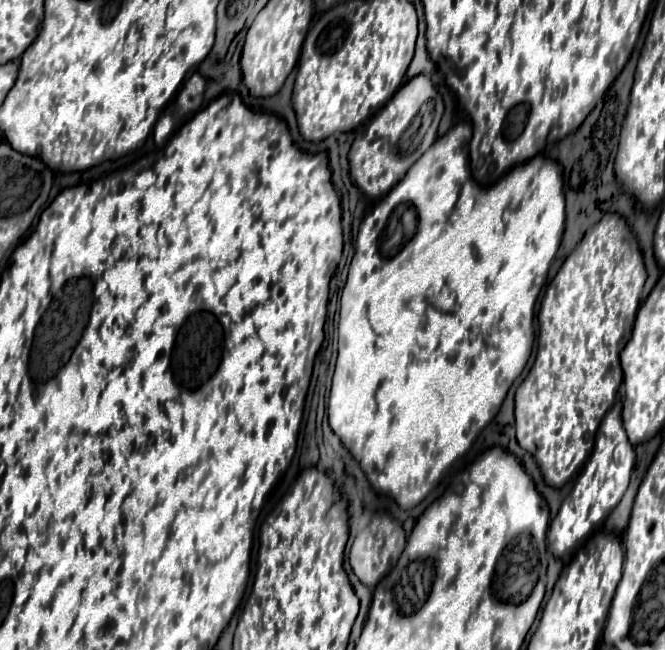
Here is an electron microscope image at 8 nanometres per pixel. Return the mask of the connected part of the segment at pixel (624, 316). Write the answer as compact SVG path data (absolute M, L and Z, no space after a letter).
M607 212L585 232L545 290L541 310L537 314L537 356L525 382L515 392L515 428L519 446L535 456L545 482L553 488L561 488L585 464L593 450L593 436L601 416L613 406L615 392L623 380L619 352L631 336L645 278L647 272L643 256L633 234L629 234L625 218L621 214Z

